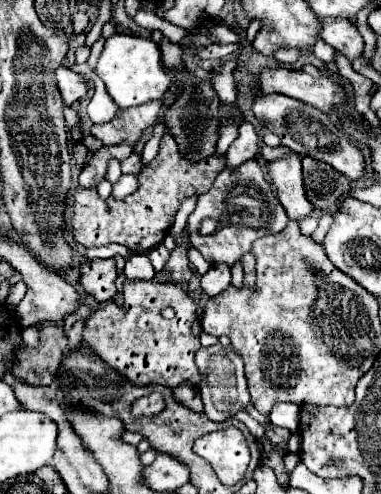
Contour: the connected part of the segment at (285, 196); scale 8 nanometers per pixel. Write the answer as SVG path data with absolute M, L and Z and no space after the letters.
M296 154L270 162L268 172L270 172L270 182L276 188L276 196L282 202L290 220L300 222L302 218L314 212L314 206L310 206L310 200L306 200L302 164Z

